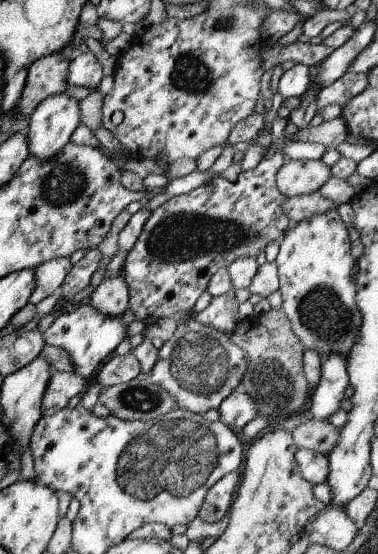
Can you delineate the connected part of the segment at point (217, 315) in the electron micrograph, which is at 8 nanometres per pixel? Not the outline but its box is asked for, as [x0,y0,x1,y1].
[193,290,239,335]

